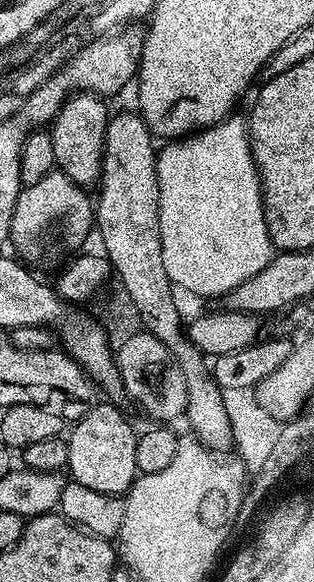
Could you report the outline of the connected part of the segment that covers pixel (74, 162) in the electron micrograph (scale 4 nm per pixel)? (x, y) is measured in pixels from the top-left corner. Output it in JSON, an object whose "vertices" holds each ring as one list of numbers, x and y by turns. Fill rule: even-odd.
{"vertices":[[72,94,56,114,49,131,53,142,55,168,73,178,73,182,91,186,103,171,103,139,107,133,109,111,102,99,94,94]]}

